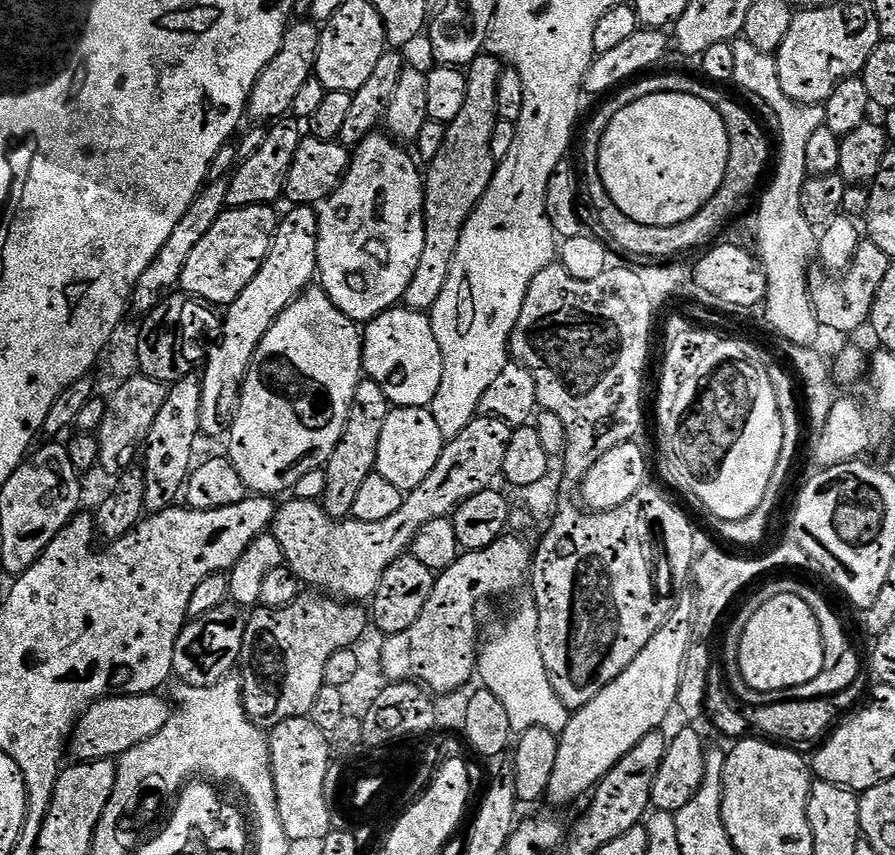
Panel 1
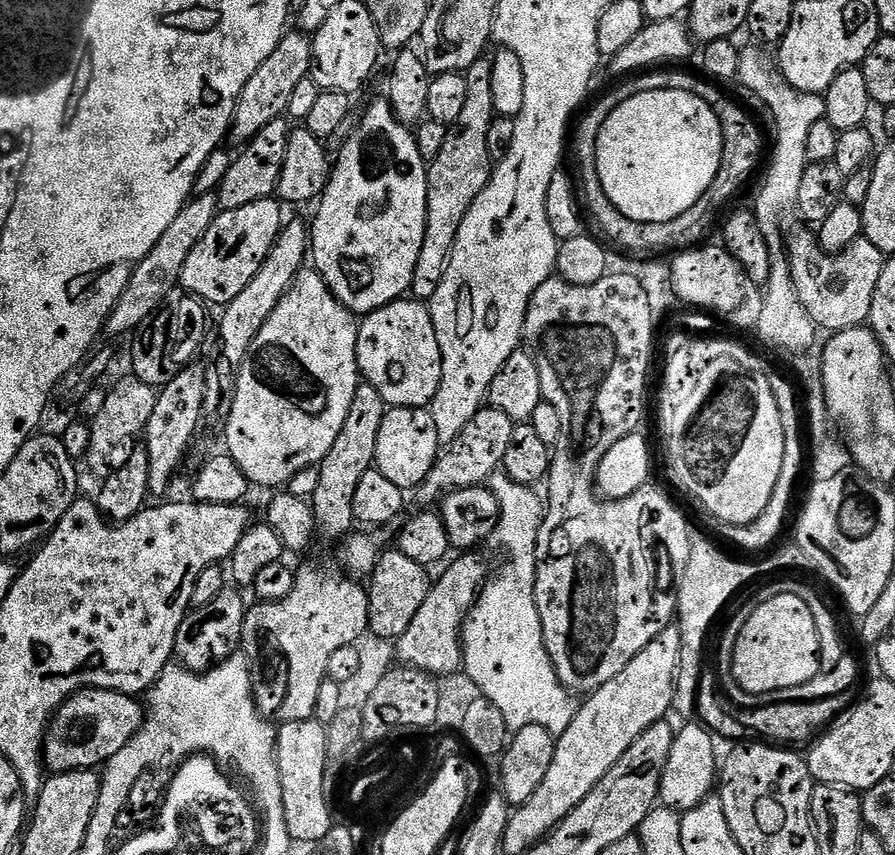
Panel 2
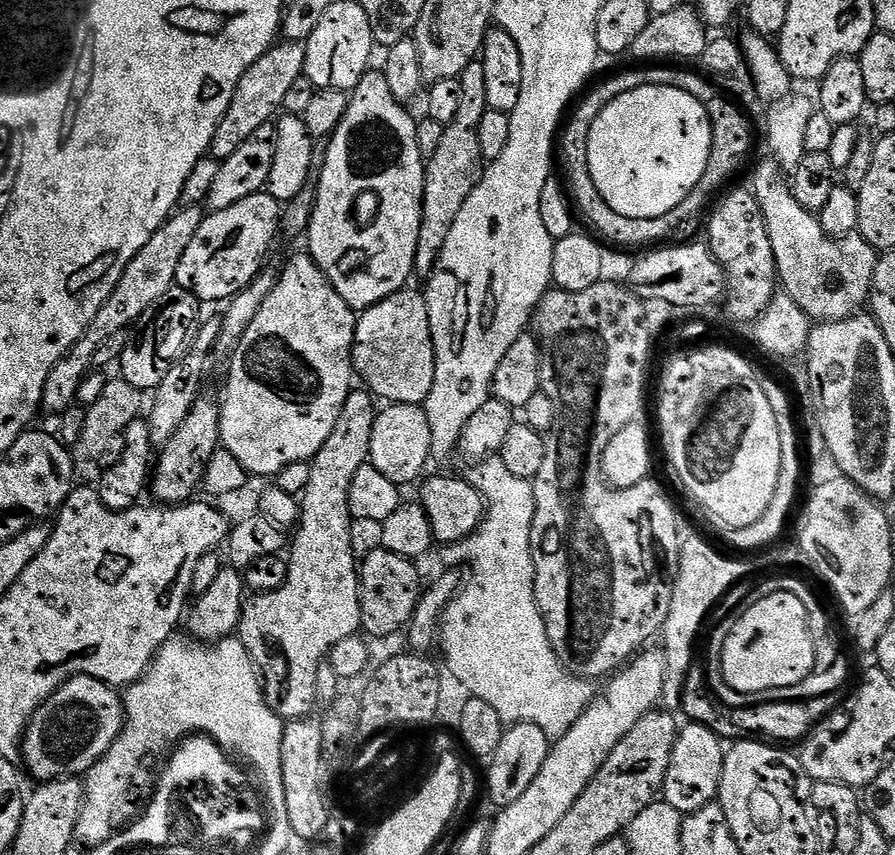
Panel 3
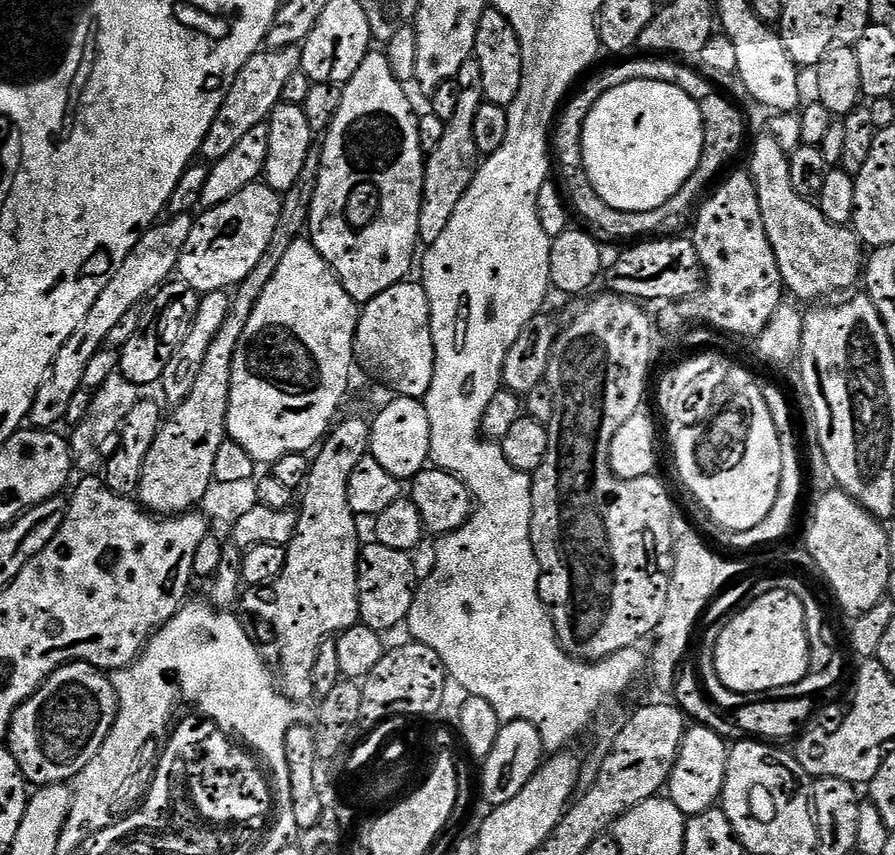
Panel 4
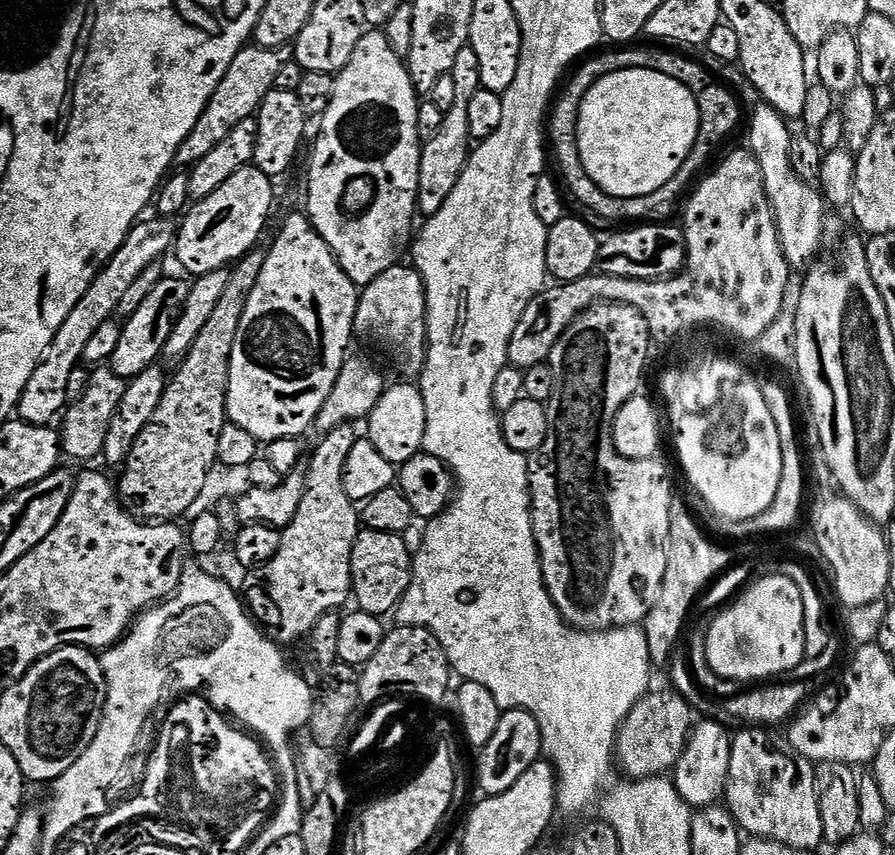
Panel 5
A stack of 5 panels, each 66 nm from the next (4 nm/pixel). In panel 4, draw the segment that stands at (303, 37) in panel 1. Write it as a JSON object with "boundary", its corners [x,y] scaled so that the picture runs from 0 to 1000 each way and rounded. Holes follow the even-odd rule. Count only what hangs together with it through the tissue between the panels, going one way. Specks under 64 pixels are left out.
{"boundary":[[[318,54],[303,58],[292,58],[270,77],[266,91],[257,101],[253,110],[253,119],[248,119],[248,129],[239,138],[235,152],[223,172],[223,182],[239,189],[244,185],[253,185],[263,168],[275,158],[284,147],[296,144],[299,135],[314,120],[320,96],[335,83],[335,56]]]}

